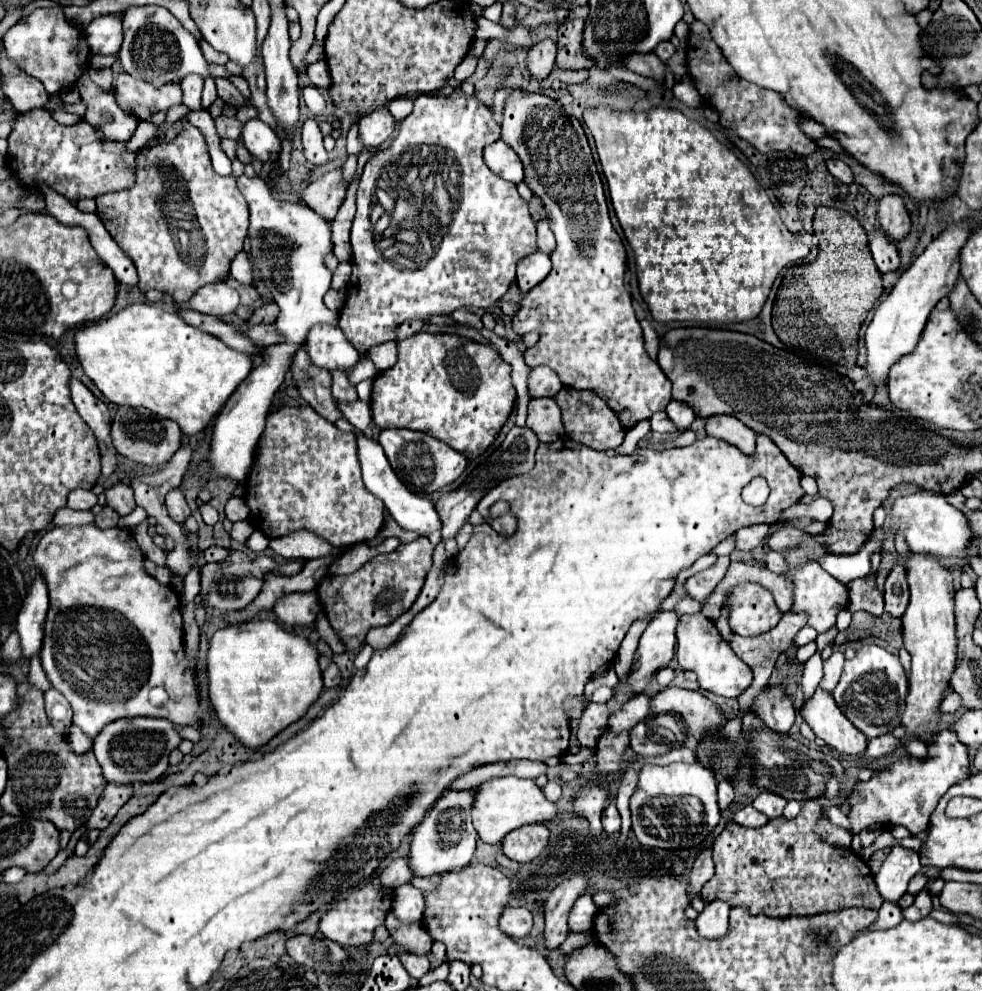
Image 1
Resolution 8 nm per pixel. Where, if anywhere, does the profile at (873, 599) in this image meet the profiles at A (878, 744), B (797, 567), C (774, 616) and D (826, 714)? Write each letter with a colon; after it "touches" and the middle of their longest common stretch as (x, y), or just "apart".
A: apart
B: touches (847, 596)
C: apart
D: apart

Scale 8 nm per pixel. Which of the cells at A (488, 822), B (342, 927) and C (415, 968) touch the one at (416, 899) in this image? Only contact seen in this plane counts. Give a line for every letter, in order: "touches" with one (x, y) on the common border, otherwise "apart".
A: apart
B: touches (391, 900)
C: apart

